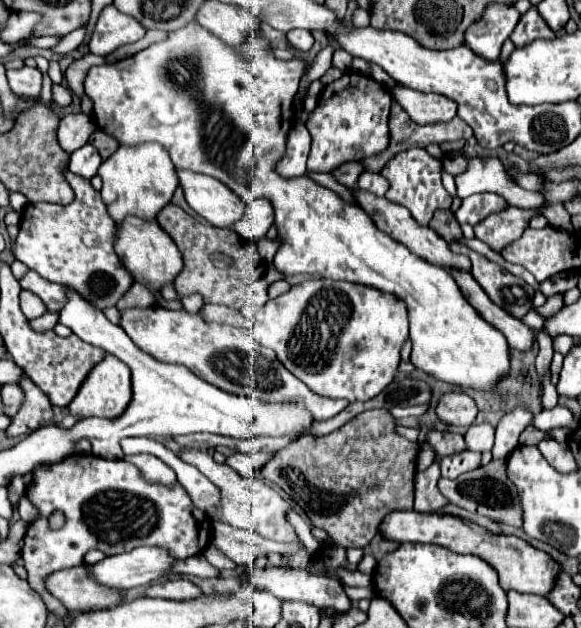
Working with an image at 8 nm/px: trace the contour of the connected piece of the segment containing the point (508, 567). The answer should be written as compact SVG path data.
M394 512L384 518L380 524L380 532L386 538L398 540L398 542L430 542L444 546L452 552L458 554L476 554L490 562L498 576L500 576L500 586L508 590L518 590L518 592L528 592L528 594L538 594L538 596L548 596L548 590L556 584L556 574L562 572L562 566L546 552L534 548L530 542L516 538L516 536L506 536L506 534L492 534L486 528L468 522L458 516L448 516L448 514L422 514L422 512Z

